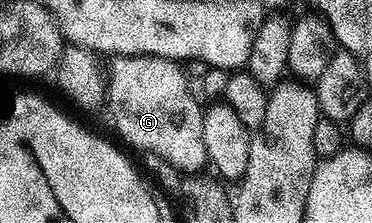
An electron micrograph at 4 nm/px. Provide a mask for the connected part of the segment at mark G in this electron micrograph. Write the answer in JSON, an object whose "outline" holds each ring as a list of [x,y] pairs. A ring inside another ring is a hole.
{"outline":[[[117,56],[110,63],[111,69],[105,72],[105,108],[111,111],[111,120],[120,138],[143,152],[152,152],[152,157],[164,160],[180,174],[202,173],[209,164],[203,129],[205,112],[191,93],[192,85],[184,69],[176,61],[160,56]]]}

